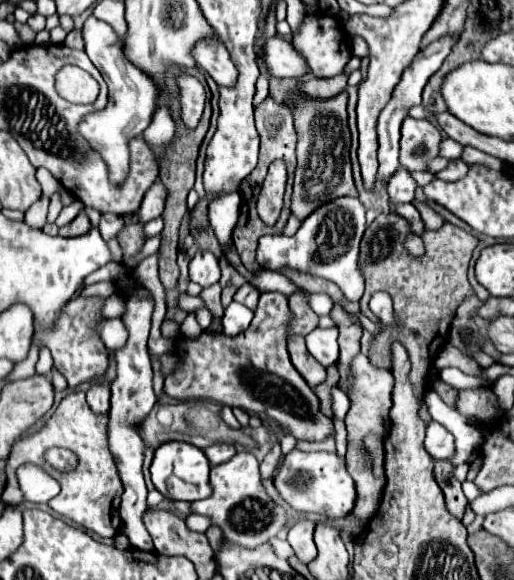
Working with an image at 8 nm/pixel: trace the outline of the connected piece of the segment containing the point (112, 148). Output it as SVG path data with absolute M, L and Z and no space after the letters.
M89 17L83 25L83 39L85 39L85 51L89 59L95 63L99 73L103 75L105 83L109 85L109 103L101 111L93 111L79 123L79 135L89 143L91 149L95 149L107 169L109 169L109 181L121 185L127 179L129 173L129 141L141 137L141 133L151 123L151 115L157 107L157 95L153 79L149 79L143 71L139 71L133 63L129 63L123 55L123 39L119 39L111 25Z

